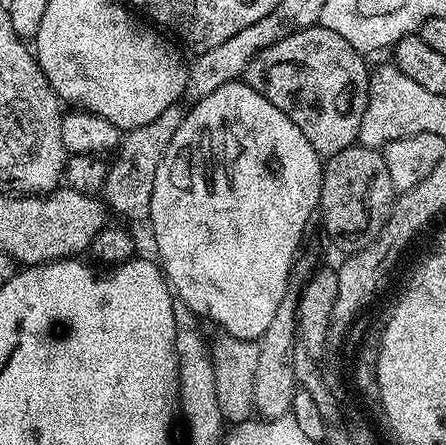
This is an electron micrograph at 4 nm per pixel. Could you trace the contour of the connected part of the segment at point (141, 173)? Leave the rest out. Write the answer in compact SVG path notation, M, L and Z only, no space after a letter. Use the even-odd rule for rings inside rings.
M180 104L165 109L160 116L155 117L146 125L141 125L133 131L128 131L120 140L117 149L119 157L108 166L106 183L102 196L108 208L135 221L146 220L151 213L153 185L156 184L156 173L163 160L172 137L176 135L185 114Z

